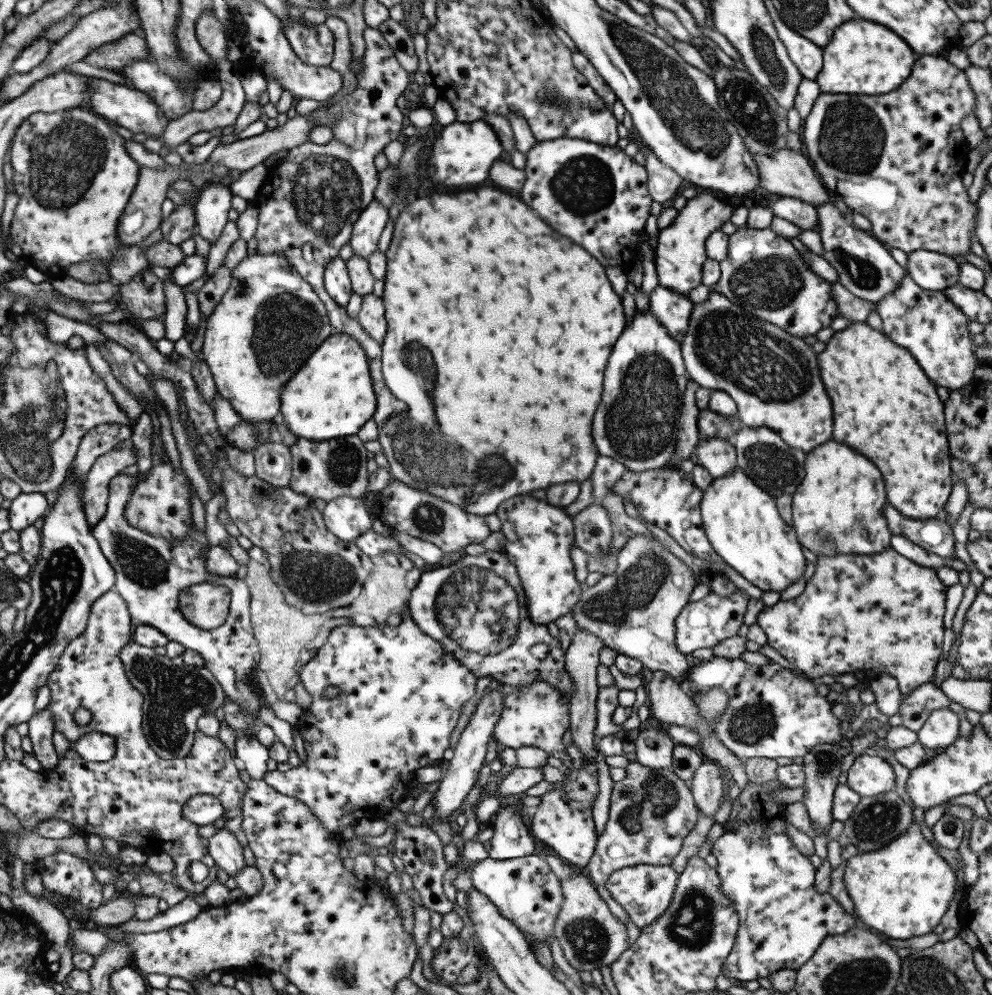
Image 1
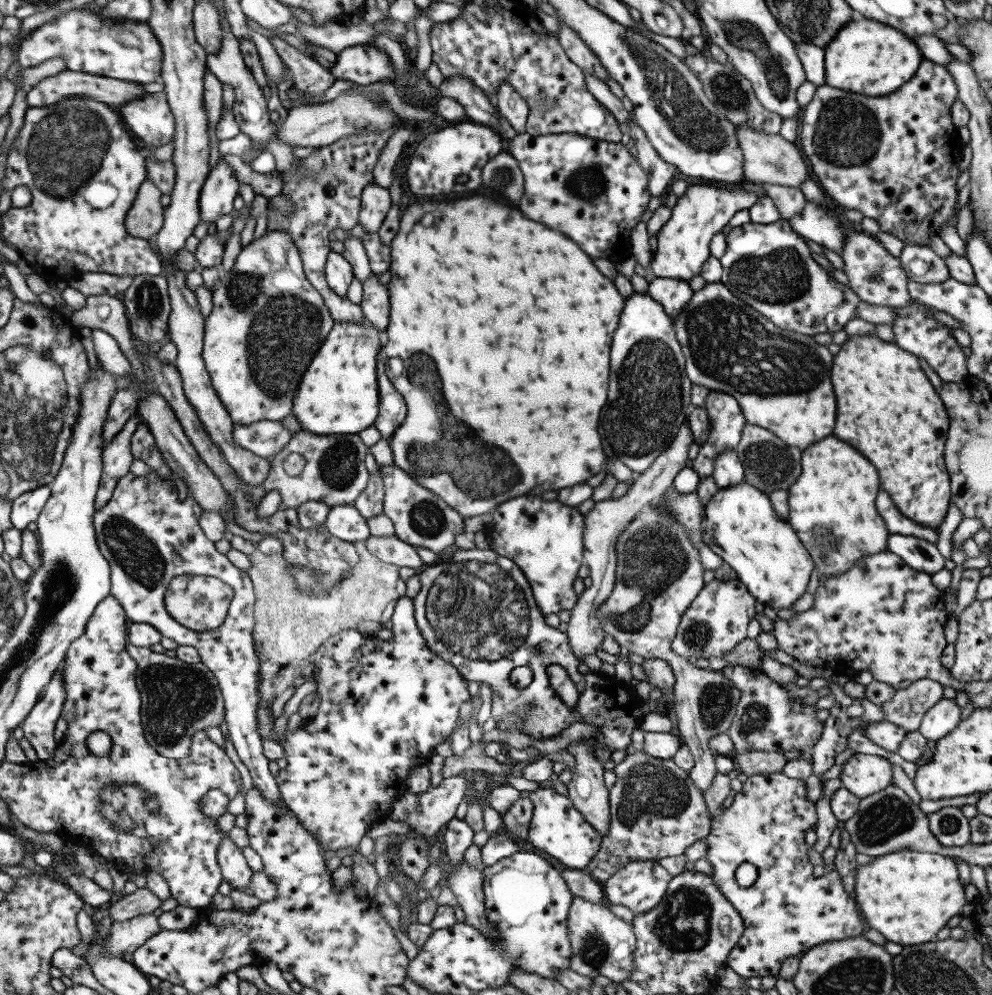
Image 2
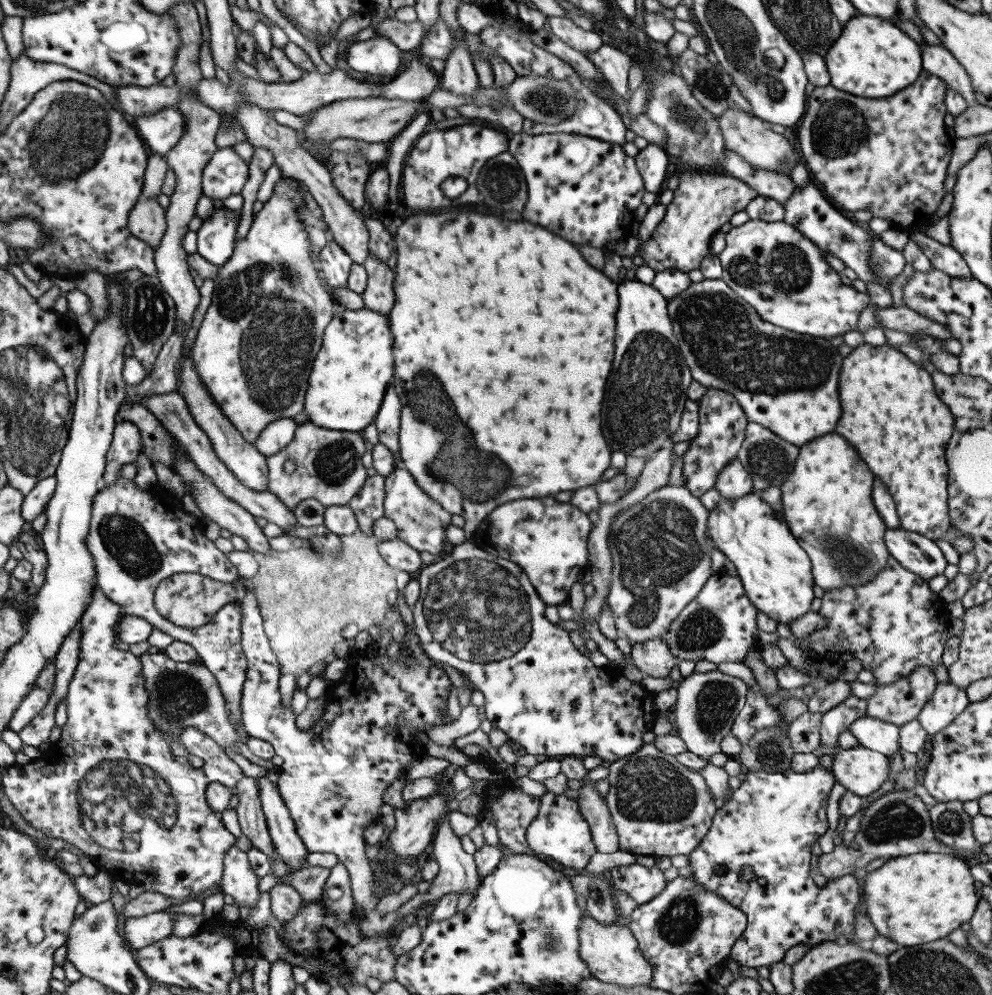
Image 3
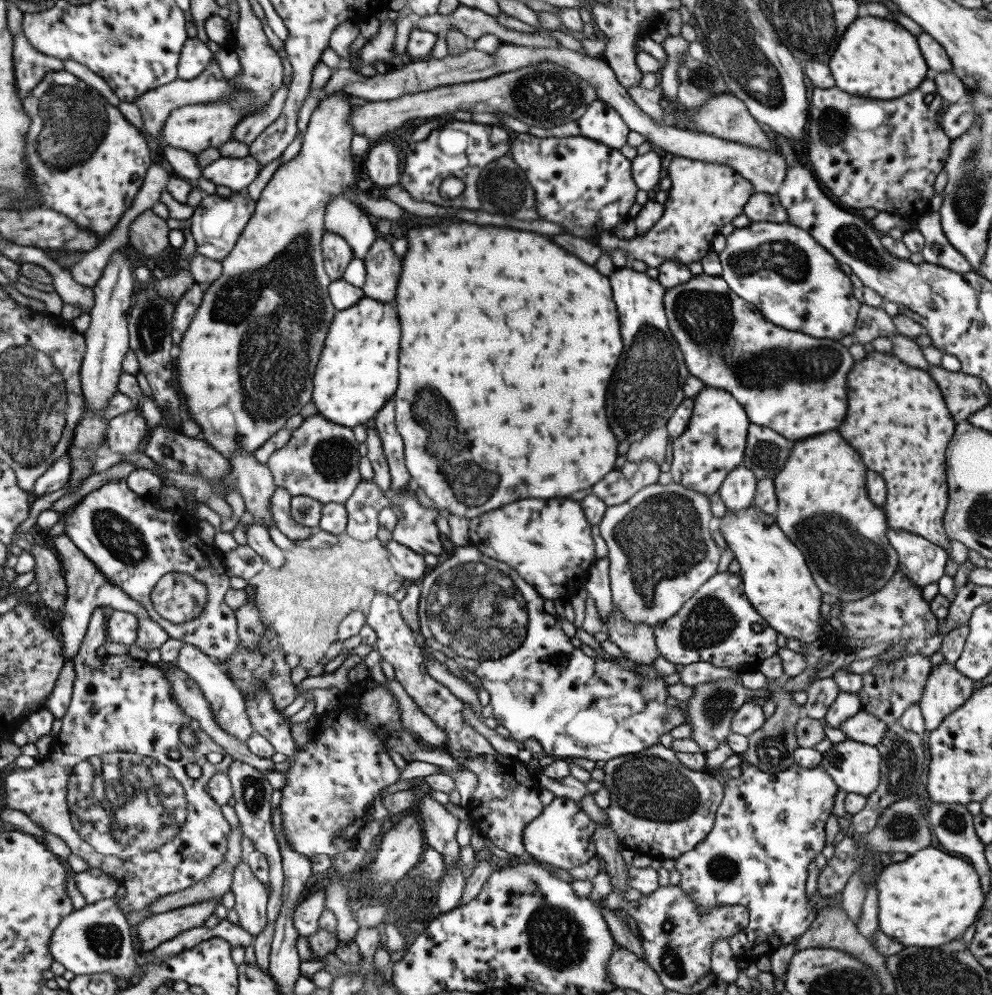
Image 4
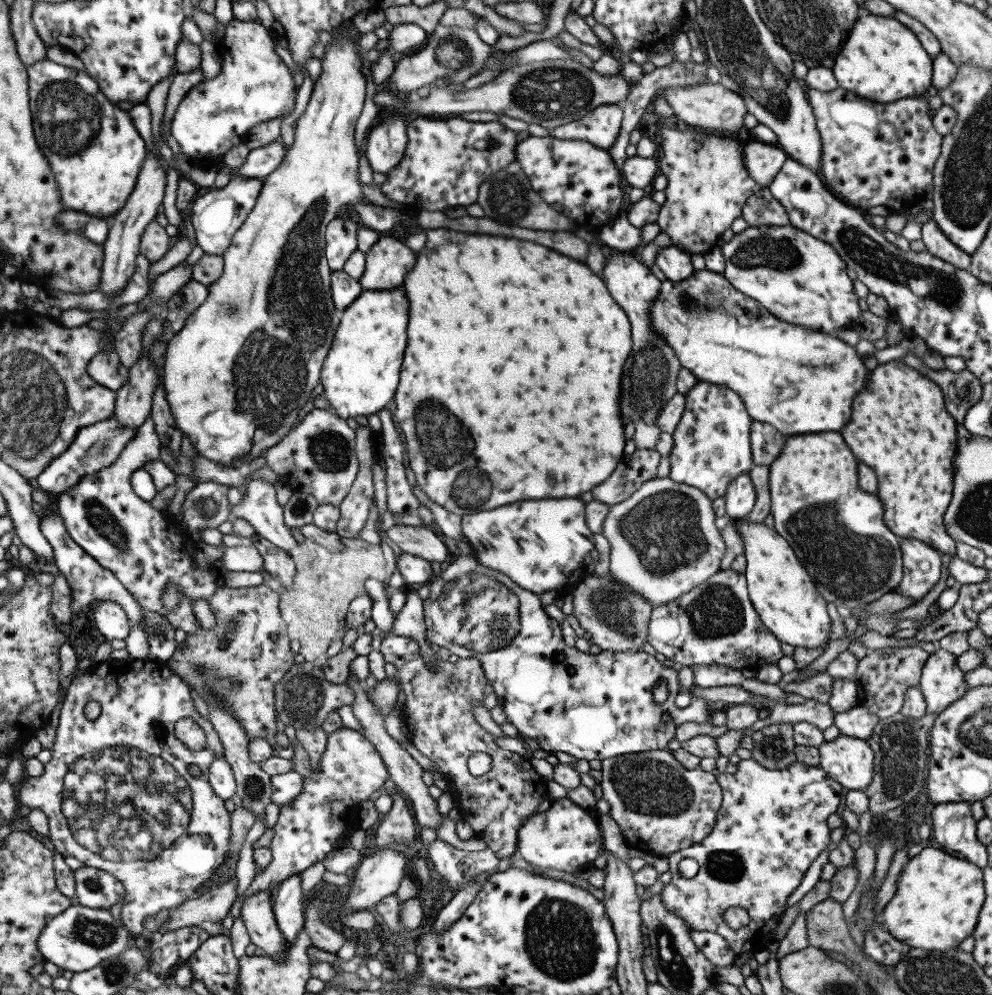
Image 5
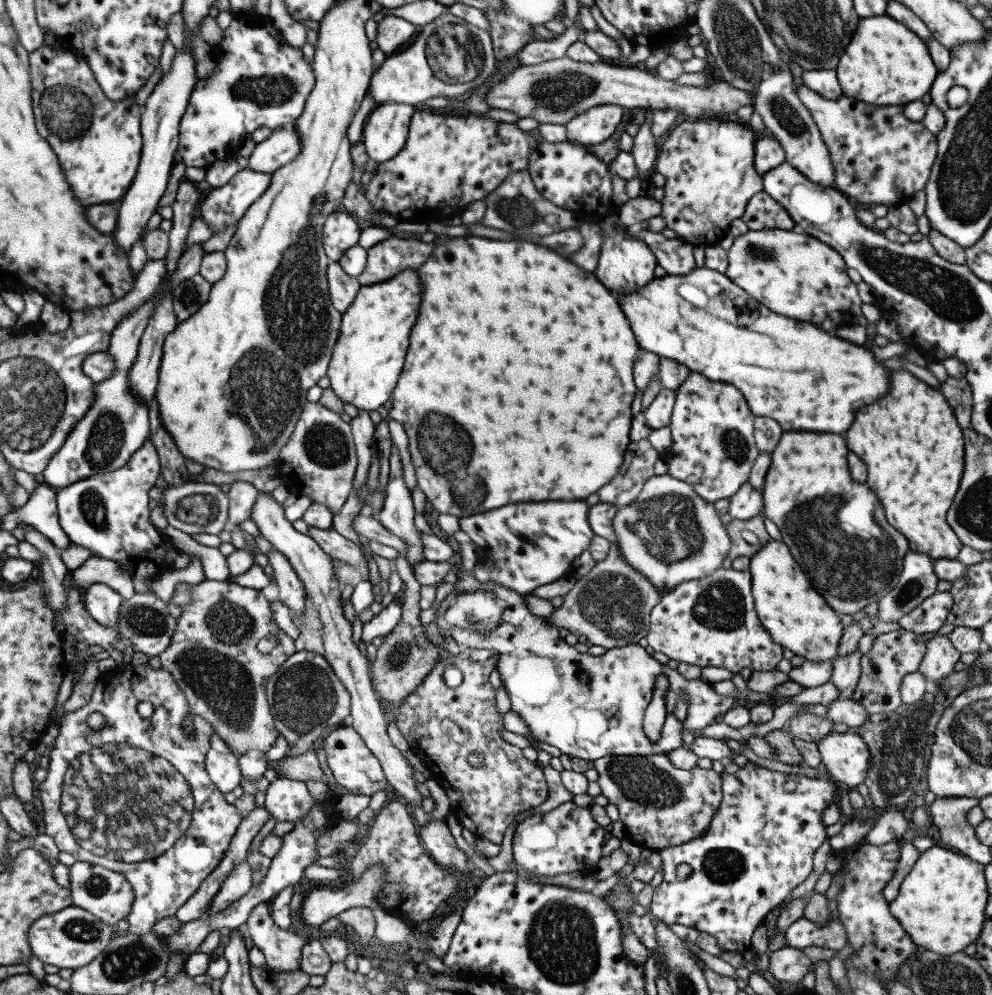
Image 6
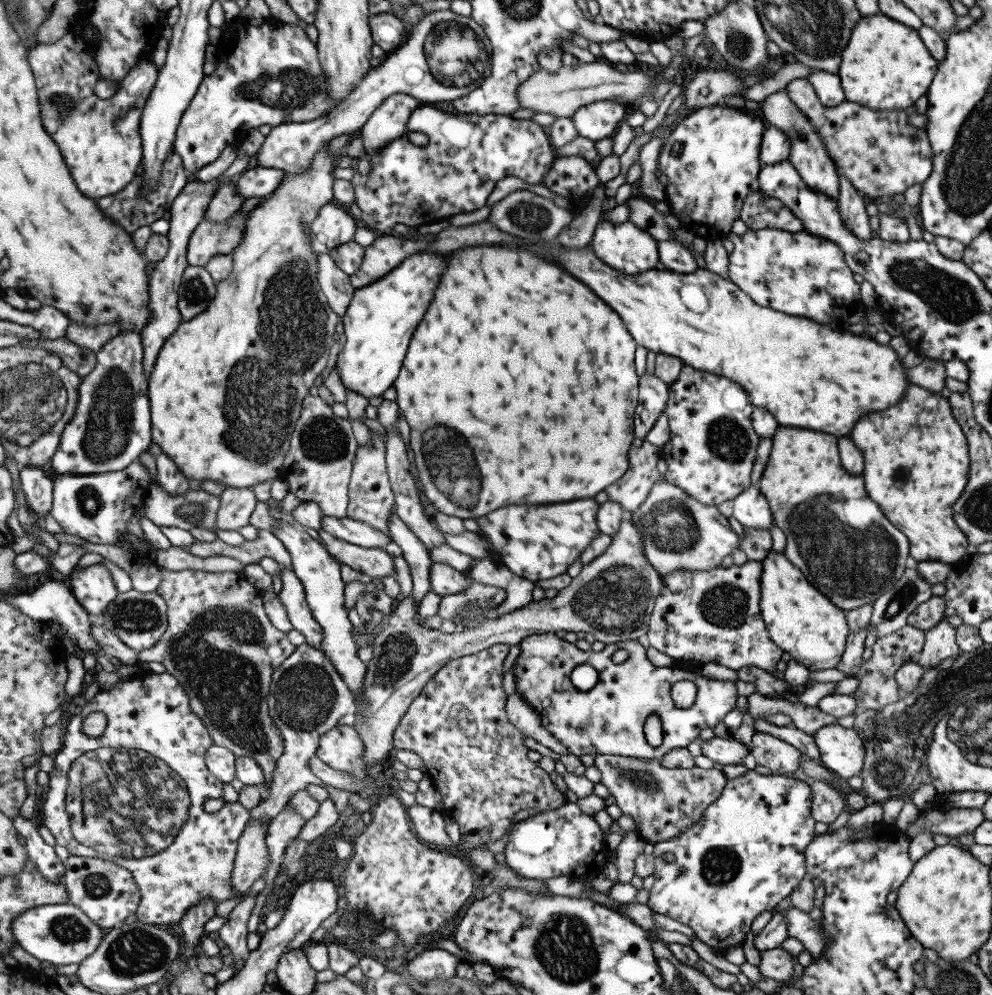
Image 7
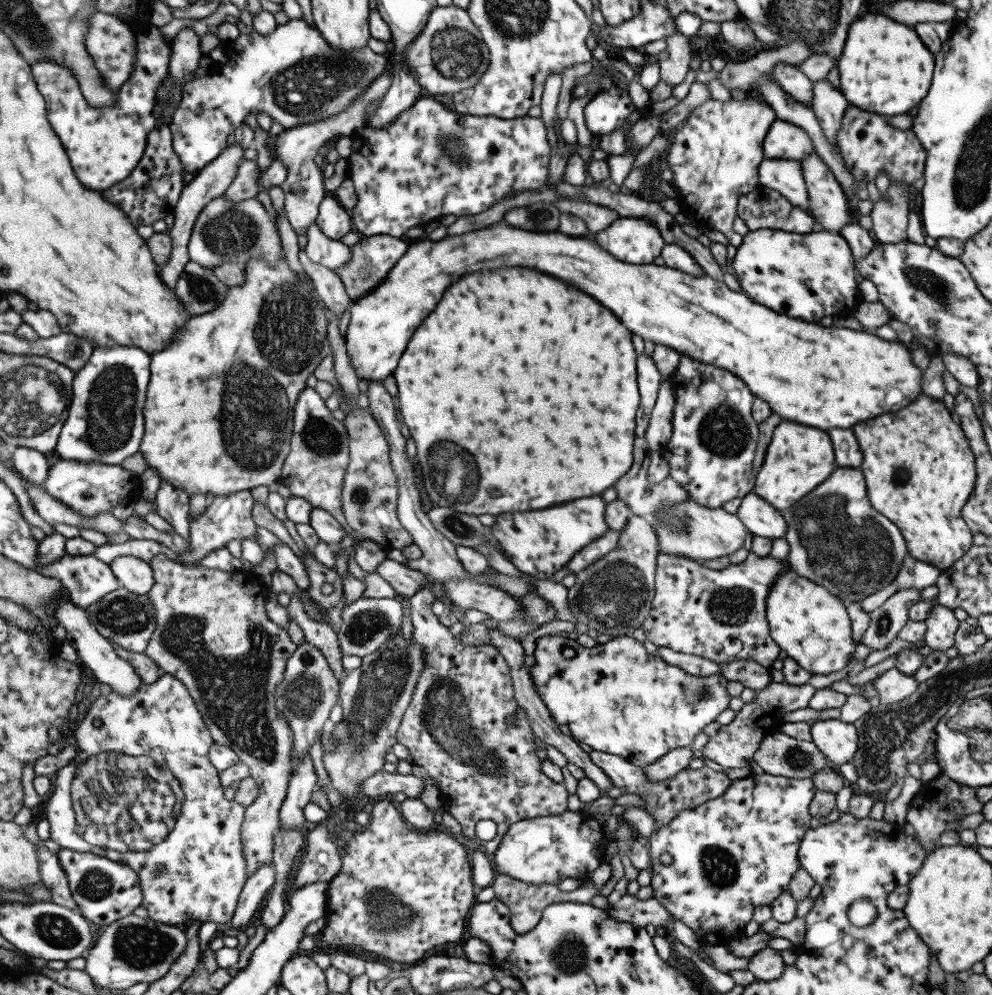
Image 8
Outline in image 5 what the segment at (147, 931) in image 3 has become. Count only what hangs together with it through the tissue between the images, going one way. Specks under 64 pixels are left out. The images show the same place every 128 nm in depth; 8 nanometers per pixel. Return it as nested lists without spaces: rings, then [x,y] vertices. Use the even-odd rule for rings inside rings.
[[[238,878],[208,889],[204,894],[195,896],[170,910],[170,919],[166,921],[155,937],[189,926],[199,926],[207,936],[222,934],[222,920],[228,916],[231,906],[238,896]]]

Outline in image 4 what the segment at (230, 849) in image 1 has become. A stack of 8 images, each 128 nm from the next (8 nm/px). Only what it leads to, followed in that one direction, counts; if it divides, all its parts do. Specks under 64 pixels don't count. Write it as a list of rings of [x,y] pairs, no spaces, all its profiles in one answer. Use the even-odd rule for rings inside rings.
[[[241,860],[234,869],[230,891],[235,894],[234,909],[239,916],[239,925],[255,938],[269,923],[268,886],[260,882],[247,863]]]

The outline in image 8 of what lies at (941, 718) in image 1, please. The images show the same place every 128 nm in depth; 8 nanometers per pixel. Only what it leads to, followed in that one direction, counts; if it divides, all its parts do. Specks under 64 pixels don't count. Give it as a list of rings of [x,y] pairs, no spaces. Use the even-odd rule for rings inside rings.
[[[936,585],[921,589],[921,600],[927,600],[933,604],[924,620],[927,624],[925,645],[929,646],[932,651],[946,652],[948,648],[954,646],[959,621],[951,608],[939,603],[939,588]]]

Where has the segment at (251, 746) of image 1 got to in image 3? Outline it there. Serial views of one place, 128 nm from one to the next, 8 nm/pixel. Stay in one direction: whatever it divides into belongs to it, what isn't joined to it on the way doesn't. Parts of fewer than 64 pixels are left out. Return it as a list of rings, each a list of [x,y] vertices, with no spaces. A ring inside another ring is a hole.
[[[120,478],[112,486],[102,487],[93,496],[91,521],[85,540],[87,540],[86,548],[93,556],[97,586],[109,599],[112,599],[112,602],[121,606],[123,614],[145,618],[159,631],[174,638],[174,641],[186,642],[194,647],[202,664],[212,672],[218,682],[229,709],[229,718],[233,722],[236,734],[238,734],[238,740],[243,744],[248,744],[250,736],[246,733],[244,723],[242,723],[242,688],[246,682],[248,665],[241,645],[241,606],[238,603],[224,605],[206,624],[196,628],[186,628],[176,626],[168,619],[162,618],[154,606],[153,598],[154,591],[160,581],[178,573],[198,573],[226,584],[240,581],[244,586],[243,592],[252,591],[253,582],[247,578],[241,578],[237,568],[229,561],[227,554],[218,550],[214,541],[204,535],[203,521],[192,520],[187,511],[175,509],[170,501],[171,498],[158,498],[148,490],[140,490],[134,480],[123,478]],[[267,777],[256,779],[259,782],[262,810],[267,822],[274,851],[281,856],[282,862],[291,868],[300,870],[305,864],[309,852],[296,832],[290,812],[279,789],[274,787]]]

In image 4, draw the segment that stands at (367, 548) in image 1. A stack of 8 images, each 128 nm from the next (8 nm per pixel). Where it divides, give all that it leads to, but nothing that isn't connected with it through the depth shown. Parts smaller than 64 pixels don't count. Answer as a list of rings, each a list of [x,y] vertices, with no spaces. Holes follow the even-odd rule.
[[[392,540],[385,547],[389,554],[389,561],[395,570],[394,573],[403,580],[419,582],[429,571],[423,555],[410,550],[407,546]]]

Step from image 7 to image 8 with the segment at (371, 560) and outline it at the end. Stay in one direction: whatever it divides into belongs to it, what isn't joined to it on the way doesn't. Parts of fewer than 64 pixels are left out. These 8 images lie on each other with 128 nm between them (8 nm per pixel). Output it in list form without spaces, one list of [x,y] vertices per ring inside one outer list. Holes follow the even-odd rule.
[[[386,557],[384,561],[380,562],[374,572],[390,583],[390,586],[394,588],[400,599],[411,597],[413,594],[416,594],[422,586],[429,586],[435,598],[447,605],[447,610],[450,614],[450,610],[454,608],[455,604],[452,604],[452,602],[446,598],[447,594],[445,593],[443,584],[434,579],[432,579],[429,584],[429,578],[419,570],[412,570],[405,564],[398,563]]]

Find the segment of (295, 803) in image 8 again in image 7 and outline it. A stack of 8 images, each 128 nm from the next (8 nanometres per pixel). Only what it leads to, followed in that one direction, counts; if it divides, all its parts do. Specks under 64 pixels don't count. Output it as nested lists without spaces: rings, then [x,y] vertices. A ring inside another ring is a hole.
[[[288,806],[269,822],[266,831],[266,844],[270,853],[270,865],[266,873],[265,888],[257,895],[256,906],[248,918],[246,927],[249,932],[257,931],[257,928],[261,926],[260,912],[265,905],[266,896],[272,891],[274,879],[281,869],[282,855],[288,843],[299,836],[306,822],[300,814],[294,812],[294,808],[288,808]]]

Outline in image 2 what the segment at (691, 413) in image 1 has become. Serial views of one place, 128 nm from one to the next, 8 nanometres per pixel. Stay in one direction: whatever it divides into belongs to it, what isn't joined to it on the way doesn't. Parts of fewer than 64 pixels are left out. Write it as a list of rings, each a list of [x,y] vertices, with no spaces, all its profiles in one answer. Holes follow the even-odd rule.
[[[685,420],[685,423],[682,424],[682,426],[679,428],[678,434],[676,434],[676,438],[673,438],[673,441],[670,443],[670,446],[664,450],[664,452],[661,452],[656,459],[654,459],[654,462],[652,462],[652,466],[648,468],[648,470],[644,470],[642,474],[639,474],[639,476],[634,480],[632,483],[632,486],[629,487],[628,491],[625,492],[622,497],[617,499],[608,499],[608,500],[601,500],[600,502],[597,502],[592,510],[584,514],[584,532],[583,532],[583,562],[587,565],[589,568],[589,576],[592,579],[592,585],[585,589],[585,591],[578,596],[578,600],[576,601],[576,604],[574,605],[574,608],[571,610],[571,617],[567,627],[567,637],[571,646],[571,649],[573,650],[573,653],[576,655],[576,658],[579,658],[582,662],[586,662],[585,666],[587,665],[587,660],[590,656],[596,654],[596,649],[601,648],[601,644],[603,643],[604,637],[605,637],[605,630],[603,629],[603,626],[599,623],[599,620],[597,619],[597,610],[599,609],[599,606],[610,596],[610,593],[612,592],[612,589],[615,585],[615,570],[617,567],[617,556],[615,551],[615,544],[617,541],[618,536],[620,536],[620,533],[624,530],[624,527],[638,514],[641,512],[642,509],[646,508],[647,505],[652,503],[654,500],[658,500],[660,497],[663,496],[667,491],[670,491],[673,487],[674,478],[676,478],[677,474],[686,467],[686,460],[688,460],[688,449],[690,448],[690,445],[694,442],[694,437],[692,436],[692,431],[690,430],[689,424],[687,423],[687,420]]]

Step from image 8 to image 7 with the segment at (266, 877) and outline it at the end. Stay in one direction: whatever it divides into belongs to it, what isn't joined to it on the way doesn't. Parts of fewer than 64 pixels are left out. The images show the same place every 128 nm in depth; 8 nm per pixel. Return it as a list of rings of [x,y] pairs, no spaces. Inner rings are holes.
[[[250,895],[234,906],[224,925],[218,930],[218,936],[226,955],[234,958],[237,972],[244,966],[250,951],[246,945],[246,936],[249,933],[246,927],[252,909],[256,906],[257,895]]]

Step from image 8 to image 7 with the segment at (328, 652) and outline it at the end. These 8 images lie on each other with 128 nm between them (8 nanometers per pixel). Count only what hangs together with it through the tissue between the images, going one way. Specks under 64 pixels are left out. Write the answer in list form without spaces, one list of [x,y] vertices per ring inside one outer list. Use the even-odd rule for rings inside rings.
[[[281,567],[282,590],[278,596],[285,606],[293,628],[304,634],[305,647],[320,648],[324,640],[323,628],[312,616],[305,597],[305,588],[293,570]]]

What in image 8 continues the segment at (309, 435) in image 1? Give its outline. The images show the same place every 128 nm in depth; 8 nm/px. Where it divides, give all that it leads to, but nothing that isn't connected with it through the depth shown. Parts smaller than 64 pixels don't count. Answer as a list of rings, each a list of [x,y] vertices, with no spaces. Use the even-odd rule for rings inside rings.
[[[504,221],[496,222],[486,230],[447,236],[439,242],[430,239],[410,242],[407,251],[385,281],[358,301],[352,301],[348,308],[351,312],[350,324],[344,340],[358,378],[365,382],[383,382],[387,376],[393,376],[414,330],[436,308],[448,286],[458,282],[458,278],[468,272],[504,266],[528,266],[544,274],[556,276],[602,302],[620,318],[620,322],[624,322],[630,332],[638,334],[644,341],[669,346],[680,355],[733,372],[748,385],[755,397],[768,402],[773,412],[784,420],[822,430],[852,428],[862,420],[902,410],[922,394],[923,370],[912,361],[912,350],[898,340],[886,342],[875,336],[873,331],[858,332],[833,326],[828,328],[778,314],[767,306],[754,302],[744,292],[731,290],[724,281],[714,280],[708,275],[690,276],[680,270],[654,263],[620,262],[590,236],[574,238],[559,230],[544,234],[526,232],[520,228],[512,228]]]

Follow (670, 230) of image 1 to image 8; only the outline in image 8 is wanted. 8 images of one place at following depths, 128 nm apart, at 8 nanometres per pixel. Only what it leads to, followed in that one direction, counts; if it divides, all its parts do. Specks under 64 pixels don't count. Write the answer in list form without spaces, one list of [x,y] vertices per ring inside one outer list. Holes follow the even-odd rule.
[[[753,92],[748,93],[744,100],[730,97],[722,102],[710,97],[691,112],[680,130],[670,134],[665,157],[668,168],[674,173],[671,182],[679,194],[675,199],[680,202],[681,212],[687,214],[690,222],[696,223],[702,234],[708,230],[716,230],[724,234],[730,245],[736,248],[742,245],[743,237],[733,230],[733,222],[738,218],[737,205],[742,195],[752,192],[759,184],[758,167],[765,157],[764,139],[776,119],[775,110]]]

